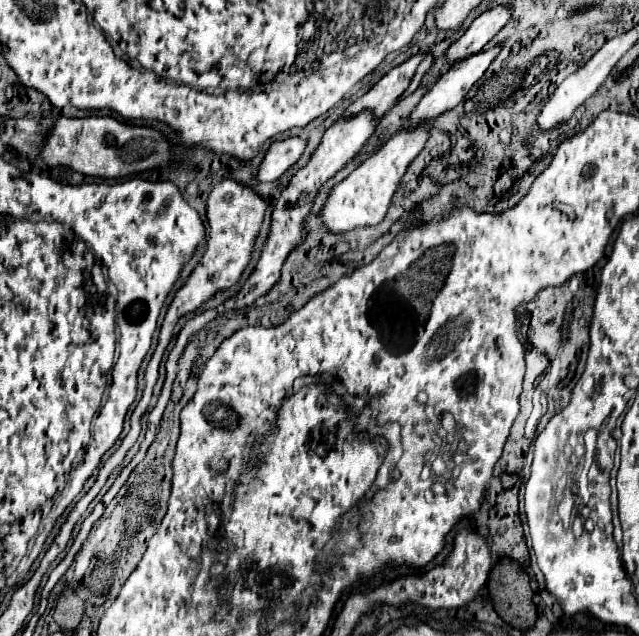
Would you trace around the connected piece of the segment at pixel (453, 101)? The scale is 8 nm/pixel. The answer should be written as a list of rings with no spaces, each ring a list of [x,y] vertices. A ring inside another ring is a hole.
[[[494,45],[488,51],[482,51],[474,57],[468,57],[466,61],[454,65],[448,73],[440,77],[440,81],[422,97],[420,105],[412,111],[410,119],[404,123],[404,127],[416,127],[424,119],[434,119],[438,113],[444,113],[452,107],[456,107],[470,87],[486,73],[494,57],[500,53],[502,45]]]

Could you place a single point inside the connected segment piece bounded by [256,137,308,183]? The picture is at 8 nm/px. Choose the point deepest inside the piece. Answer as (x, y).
(282, 155)

